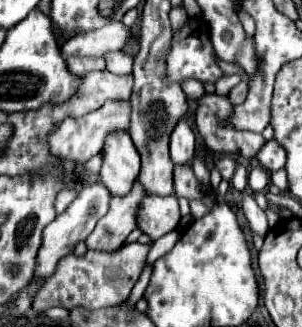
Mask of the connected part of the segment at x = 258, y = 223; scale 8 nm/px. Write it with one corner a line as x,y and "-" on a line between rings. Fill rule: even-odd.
243,194
241,208
243,208
245,218
247,218
247,222
249,222
249,226
251,226
253,232
257,232
257,234
265,234
265,232
269,230
269,226
267,226
267,216
265,216
265,212
257,206
257,202
255,202
253,196

